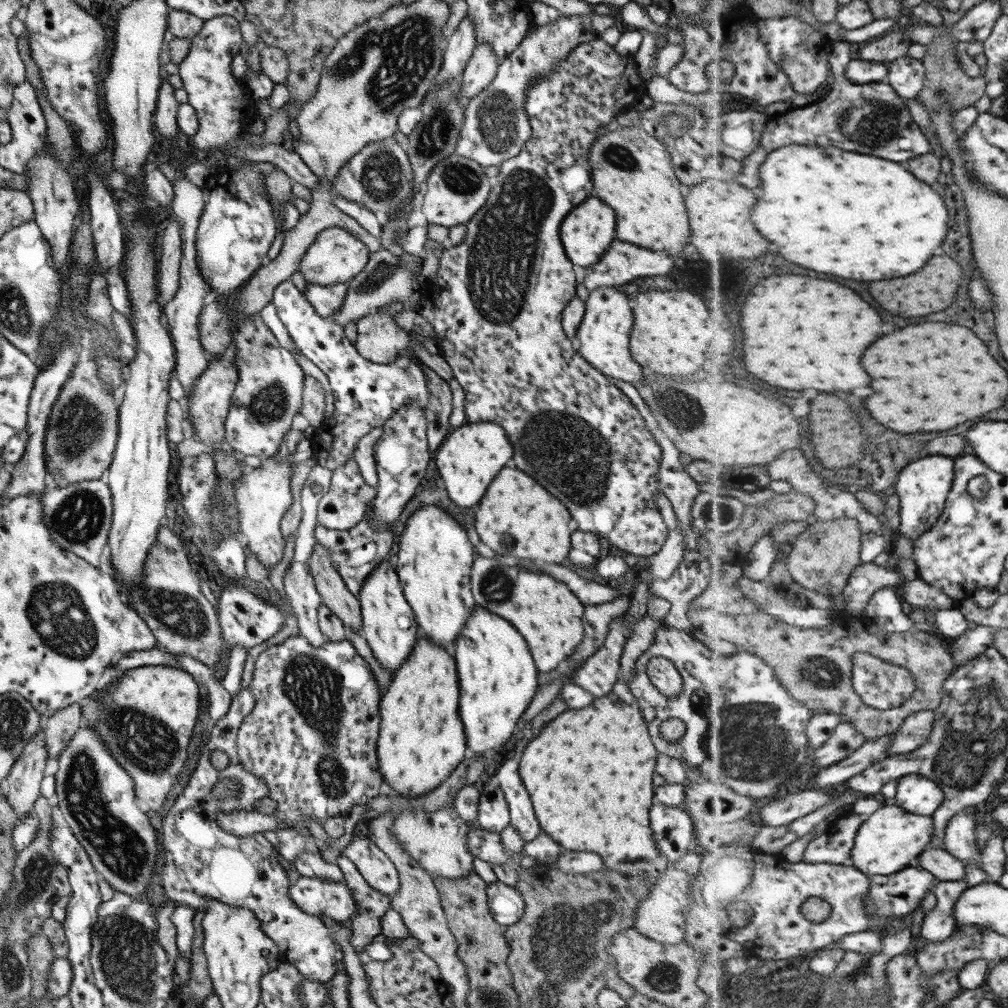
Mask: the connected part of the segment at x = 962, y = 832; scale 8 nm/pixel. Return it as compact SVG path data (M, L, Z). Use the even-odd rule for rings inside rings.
M962 812L961 815L955 816L951 820L949 827L946 828L947 840L945 843L945 849L953 856L960 858L967 865L977 865L983 872L987 873L984 868L982 868L982 854L979 850L979 845L977 845L977 830L980 829L975 820L975 814L967 814L967 812Z

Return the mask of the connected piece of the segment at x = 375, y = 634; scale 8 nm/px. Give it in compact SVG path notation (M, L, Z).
M385 558L379 566L369 572L357 593L360 604L361 635L370 646L374 659L391 674L407 658L419 637L415 617L403 596L398 576Z

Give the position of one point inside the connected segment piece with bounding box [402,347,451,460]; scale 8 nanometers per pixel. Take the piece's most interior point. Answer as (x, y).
(436, 411)

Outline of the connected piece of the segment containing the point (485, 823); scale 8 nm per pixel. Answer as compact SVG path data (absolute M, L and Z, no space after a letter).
M485 788L479 794L476 815L479 828L499 834L509 825L508 807L499 788Z

